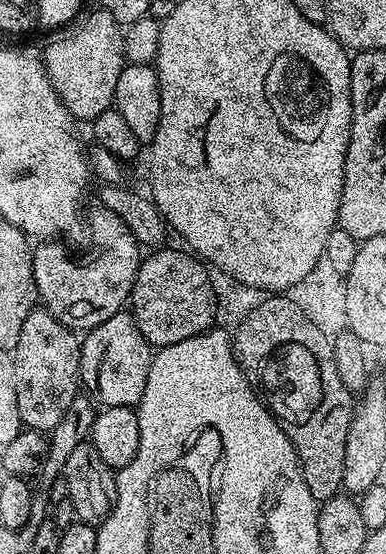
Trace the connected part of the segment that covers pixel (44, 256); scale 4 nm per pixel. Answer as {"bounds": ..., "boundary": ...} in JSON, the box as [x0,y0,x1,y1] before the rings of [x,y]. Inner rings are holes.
{"bounds":[33,207,143,331],"boundary":[[[97,207],[94,211],[93,241],[97,244],[97,254],[82,265],[75,258],[69,257],[68,251],[63,246],[53,245],[57,243],[41,243],[38,244],[41,246],[33,249],[33,274],[40,304],[63,322],[68,329],[74,331],[91,330],[99,323],[111,319],[111,315],[122,312],[126,308],[127,302],[133,295],[135,275],[143,260],[143,249],[135,239],[135,235],[131,235],[127,223],[123,223],[123,219],[112,213],[110,209]]]}

